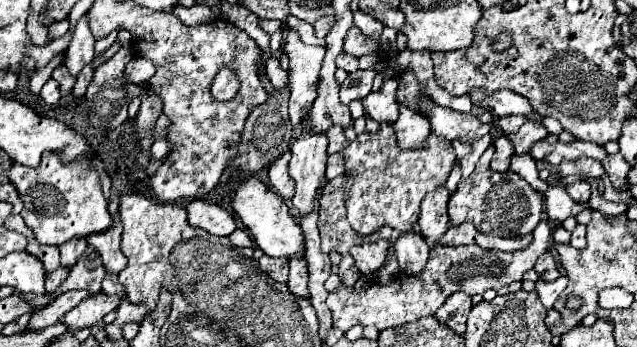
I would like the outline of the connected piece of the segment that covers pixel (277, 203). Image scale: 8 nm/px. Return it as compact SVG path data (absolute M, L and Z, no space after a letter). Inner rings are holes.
M250 178L250 180L242 182L236 188L232 206L234 206L234 212L240 216L240 220L246 224L246 228L250 230L250 234L252 234L254 242L258 244L258 248L266 256L304 260L304 234L302 234L302 228L296 224L296 218L290 214L284 200L278 194L274 194L268 186L264 186L260 180Z

